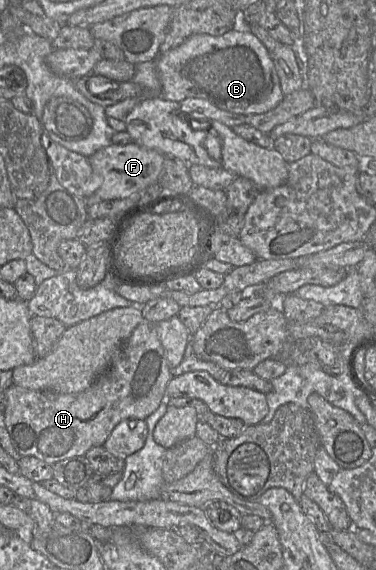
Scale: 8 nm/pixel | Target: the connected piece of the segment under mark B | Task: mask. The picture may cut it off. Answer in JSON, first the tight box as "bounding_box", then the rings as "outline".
{"bounding_box":[156,26,285,115],"outline":[[[242,26],[222,36],[192,35],[180,46],[160,53],[156,59],[156,66],[161,81],[161,96],[170,101],[181,102],[186,98],[201,98],[231,113],[257,115],[275,108],[285,96],[267,48],[246,27]]]}

